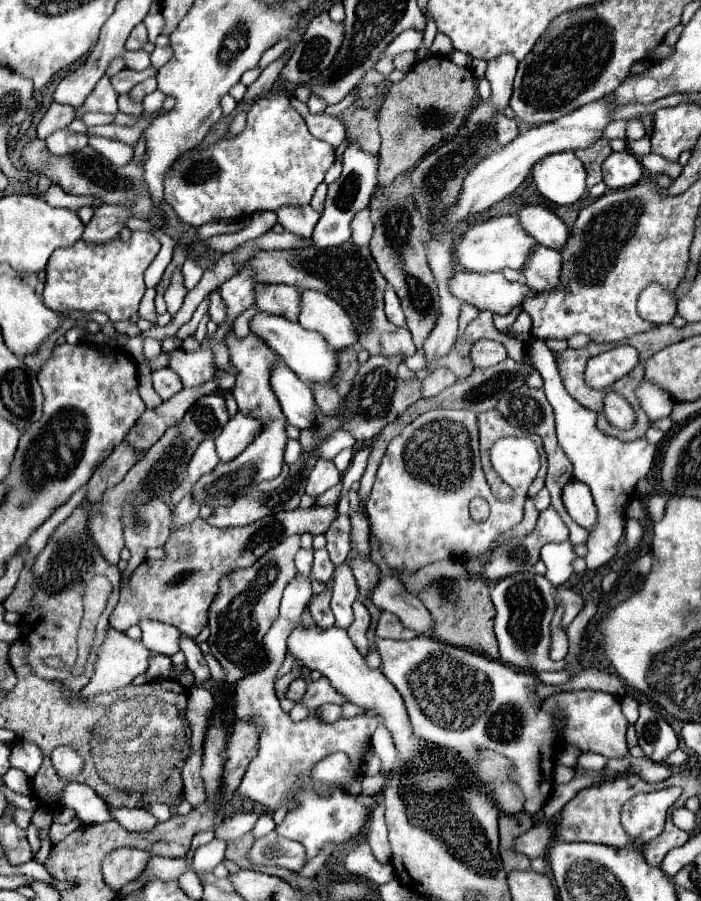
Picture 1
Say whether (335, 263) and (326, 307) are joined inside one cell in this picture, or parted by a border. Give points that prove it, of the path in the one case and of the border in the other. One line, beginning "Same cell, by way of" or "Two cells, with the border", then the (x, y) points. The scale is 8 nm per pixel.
Two cells, with the border (302, 290), (320, 291), (334, 299), (340, 306), (343, 306), (344, 310), (347, 310), (359, 334), (358, 343), (354, 346)

